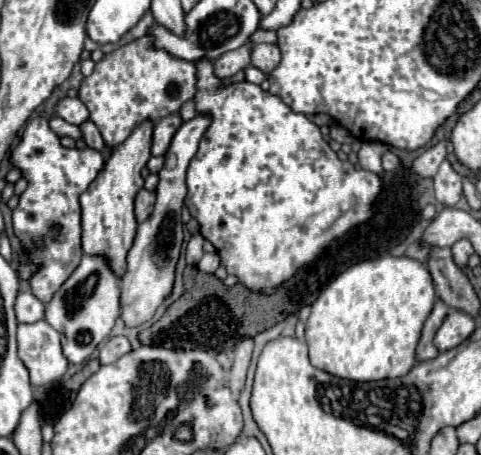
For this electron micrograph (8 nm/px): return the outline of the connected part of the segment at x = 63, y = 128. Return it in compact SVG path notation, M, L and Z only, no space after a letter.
M54 116L54 118L50 120L50 128L52 128L52 130L58 134L58 136L72 136L74 140L78 140L78 138L82 136L78 126L68 124L66 120L62 120L62 118L58 118L58 116Z

